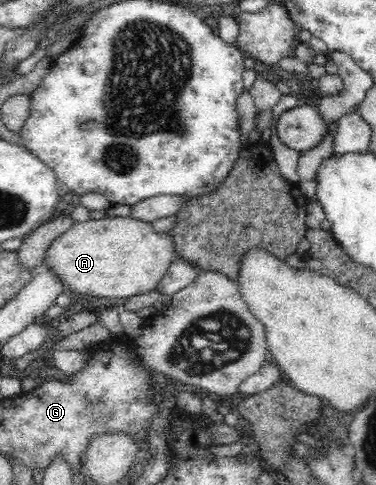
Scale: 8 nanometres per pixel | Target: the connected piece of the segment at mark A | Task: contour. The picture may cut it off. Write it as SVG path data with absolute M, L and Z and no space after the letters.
M112 216L75 222L67 232L63 232L59 238L51 242L46 252L45 264L57 275L59 283L69 286L73 293L122 302L130 296L143 294L157 287L174 258L174 242L169 234L159 234L148 222L131 216Z

